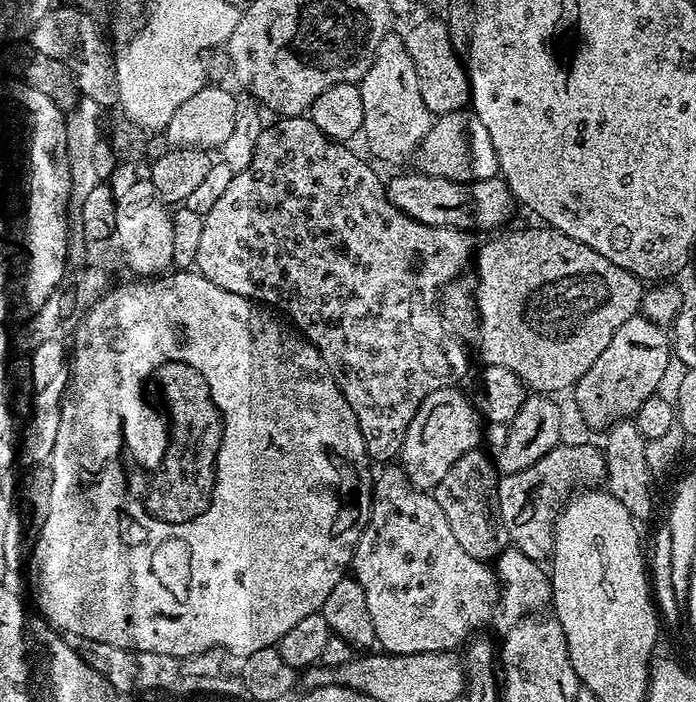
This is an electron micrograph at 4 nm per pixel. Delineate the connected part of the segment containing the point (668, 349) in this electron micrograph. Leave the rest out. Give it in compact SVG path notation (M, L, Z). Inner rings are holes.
M643 314L622 322L618 334L610 338L610 346L598 354L598 362L574 386L581 418L592 428L607 430L619 421L635 417L642 402L657 395L658 384L673 355L669 333L661 325Z

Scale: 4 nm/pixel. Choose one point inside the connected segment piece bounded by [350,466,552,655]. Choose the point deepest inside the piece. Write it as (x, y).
(424, 593)

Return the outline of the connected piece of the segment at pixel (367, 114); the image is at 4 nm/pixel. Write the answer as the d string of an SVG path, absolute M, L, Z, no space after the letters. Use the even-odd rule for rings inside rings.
M393 30L386 38L382 38L378 46L378 54L374 54L374 62L370 62L370 70L359 80L360 93L362 94L362 114L364 115L364 131L362 140L368 143L368 148L380 160L388 164L400 164L417 155L418 149L423 144L426 134L430 134L432 111L426 106L422 98L422 89L418 87L418 70L414 70L414 62L404 48L404 36L399 31Z

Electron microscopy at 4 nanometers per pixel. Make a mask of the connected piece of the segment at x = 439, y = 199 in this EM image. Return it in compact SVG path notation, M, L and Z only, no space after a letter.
M398 174L389 178L385 185L387 196L394 206L398 206L408 217L426 226L446 226L447 228L496 228L508 220L512 212L514 197L508 184L500 176L485 180L461 182L441 176L417 174Z

